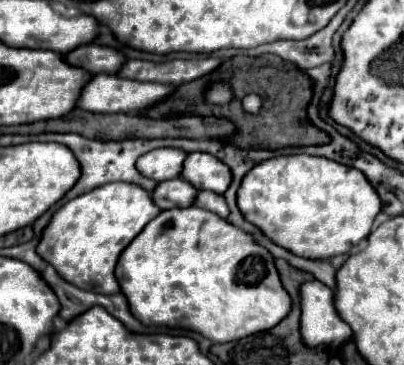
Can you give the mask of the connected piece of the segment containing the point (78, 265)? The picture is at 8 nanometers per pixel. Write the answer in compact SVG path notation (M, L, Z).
M108 183L106 187L92 189L84 195L78 195L72 201L66 201L50 219L50 223L42 231L42 239L38 243L38 255L46 259L62 279L68 283L74 283L76 287L82 287L86 291L102 291L106 295L118 293L118 281L114 279L114 265L120 257L120 253L128 247L128 243L150 223L160 209L152 203L150 193L142 187L130 187L130 183Z

